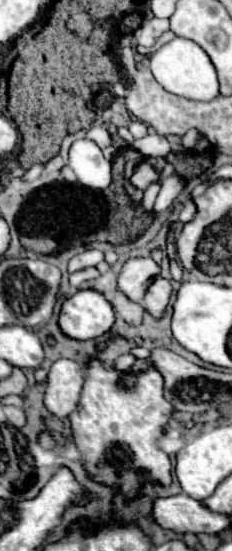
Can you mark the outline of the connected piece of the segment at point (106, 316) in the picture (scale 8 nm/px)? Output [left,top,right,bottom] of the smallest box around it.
[59,291,115,341]

